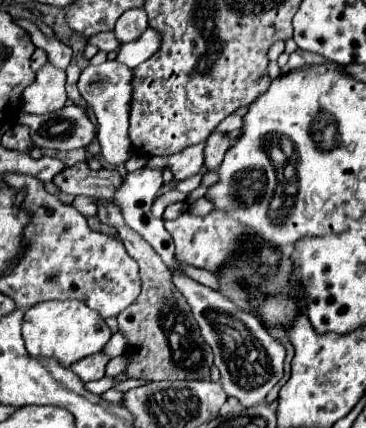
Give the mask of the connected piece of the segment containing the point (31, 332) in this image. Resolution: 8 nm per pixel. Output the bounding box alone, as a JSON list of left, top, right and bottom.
[21,301,111,367]

